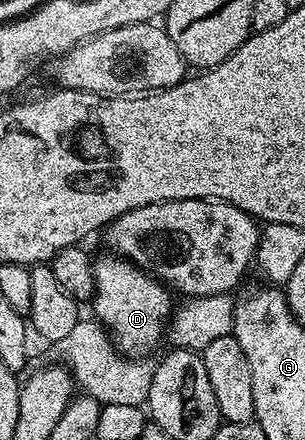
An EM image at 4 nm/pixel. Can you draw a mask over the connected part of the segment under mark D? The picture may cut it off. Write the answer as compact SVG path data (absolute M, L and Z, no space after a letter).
M116 253L104 254L93 259L92 314L122 352L140 356L140 351L151 350L166 332L175 311L174 296L160 279L154 279L129 259L122 259Z

